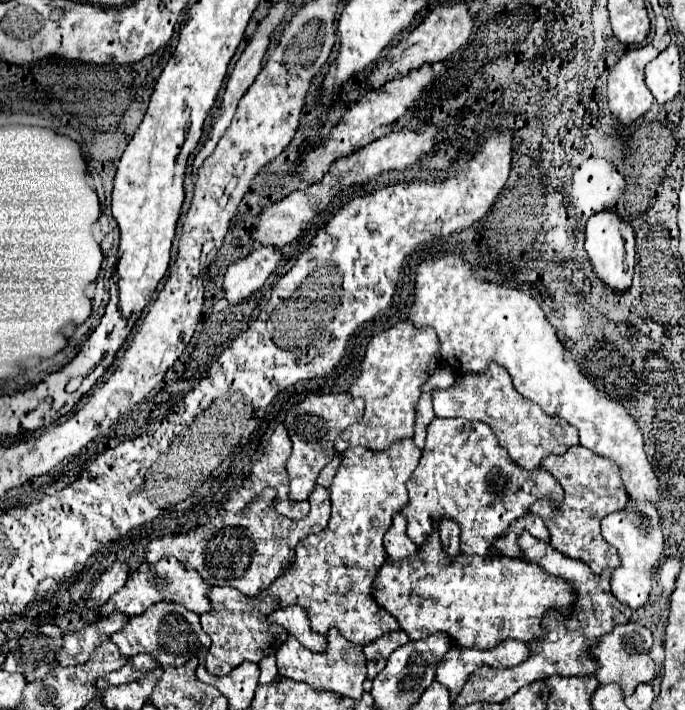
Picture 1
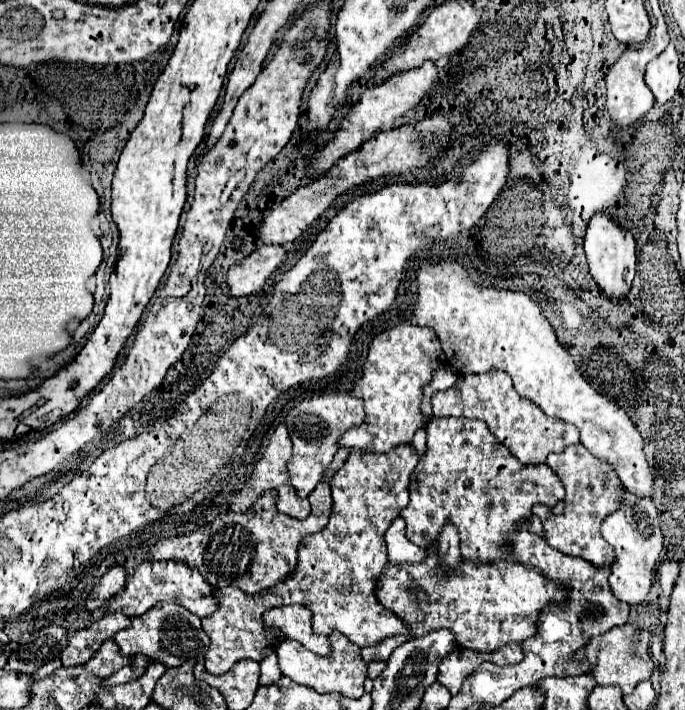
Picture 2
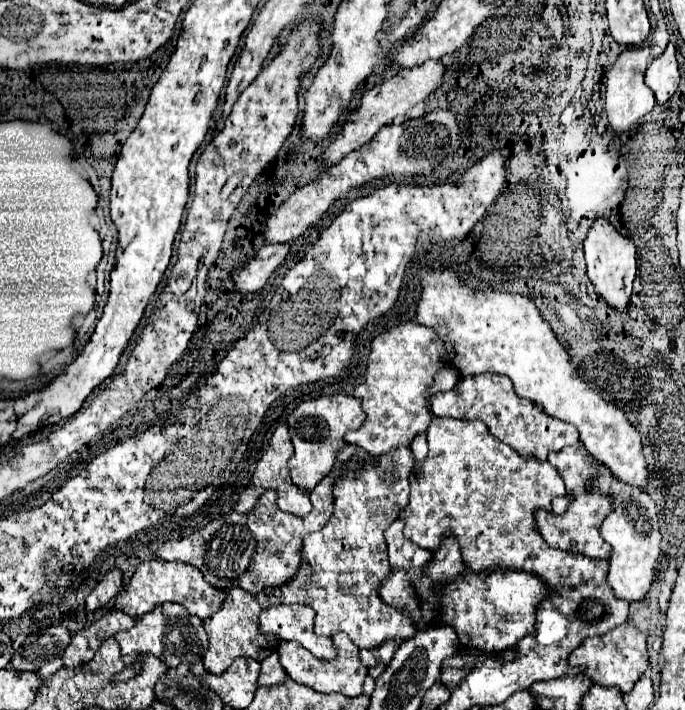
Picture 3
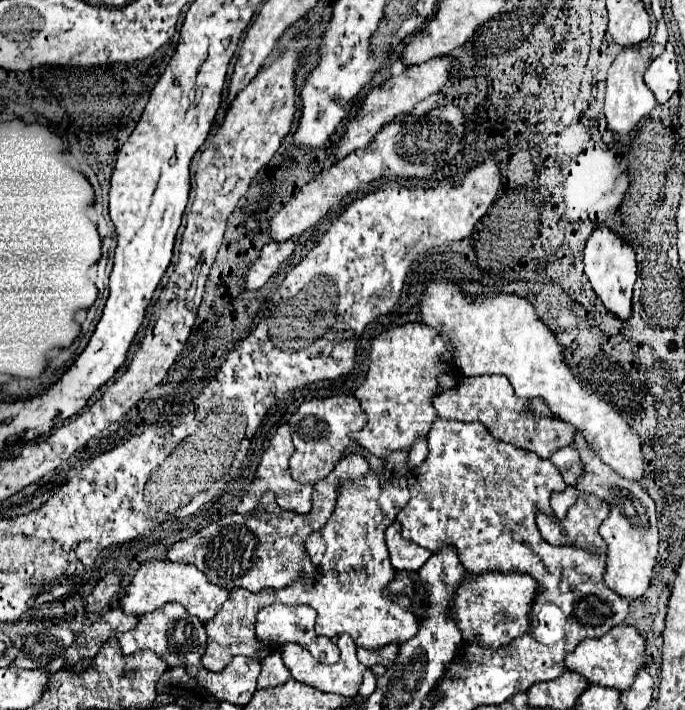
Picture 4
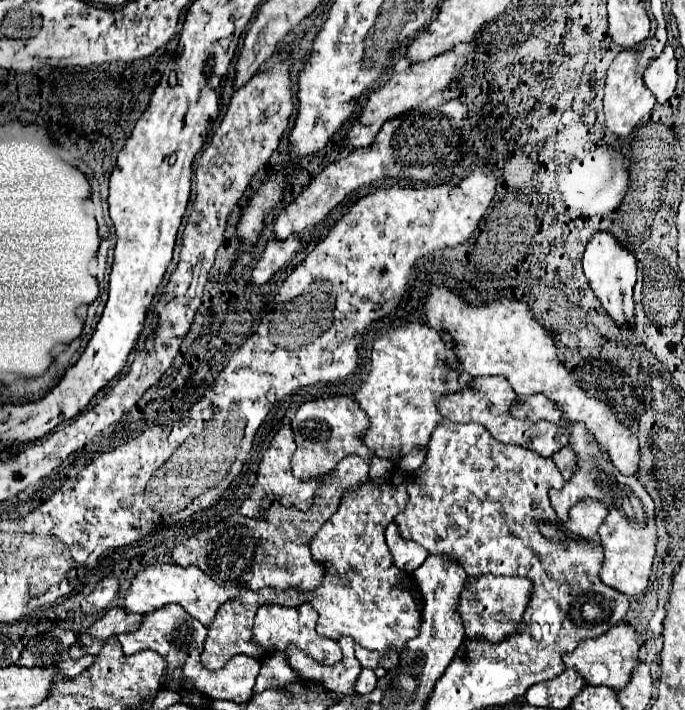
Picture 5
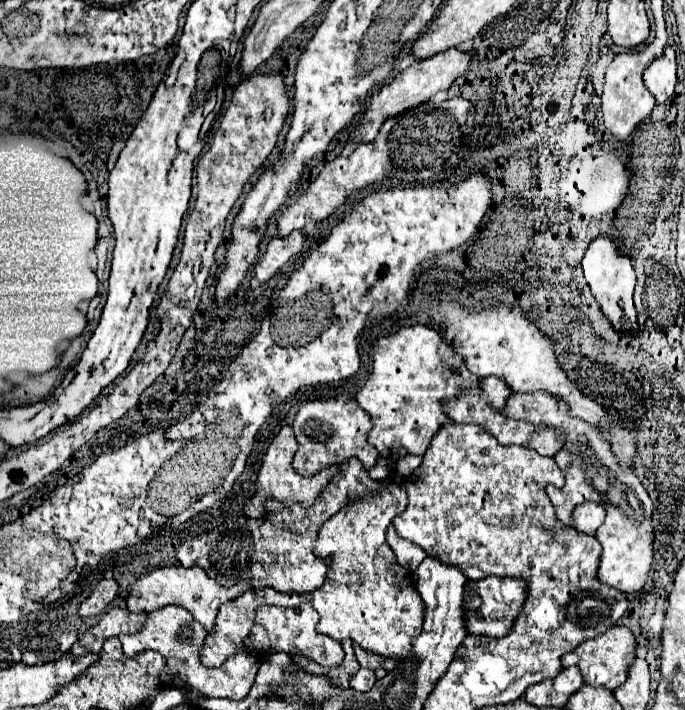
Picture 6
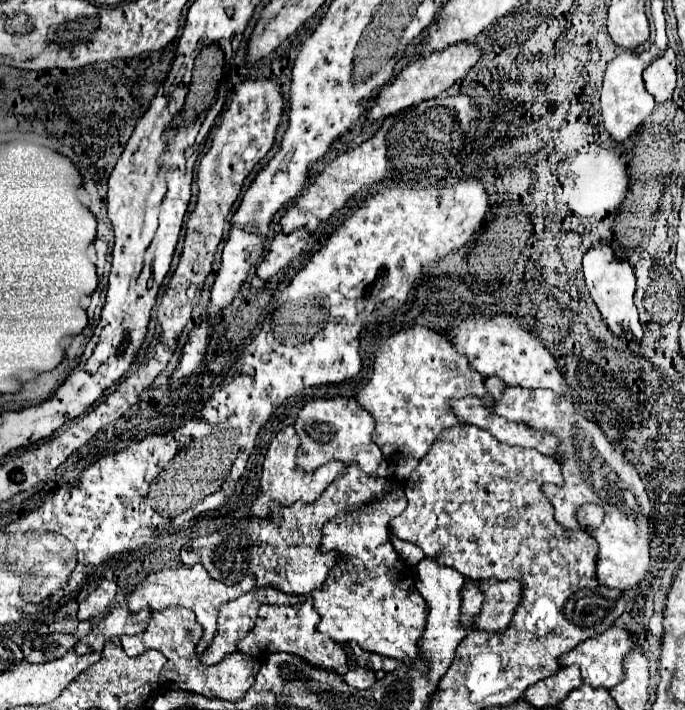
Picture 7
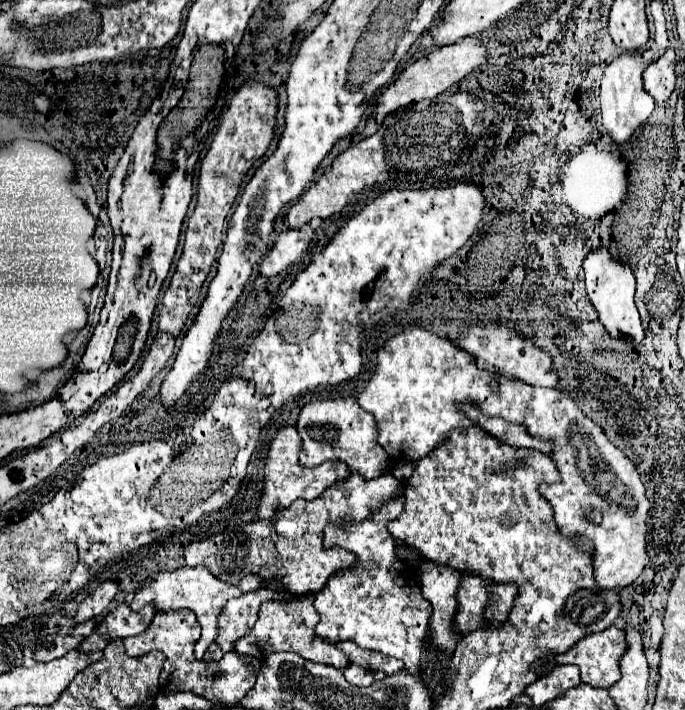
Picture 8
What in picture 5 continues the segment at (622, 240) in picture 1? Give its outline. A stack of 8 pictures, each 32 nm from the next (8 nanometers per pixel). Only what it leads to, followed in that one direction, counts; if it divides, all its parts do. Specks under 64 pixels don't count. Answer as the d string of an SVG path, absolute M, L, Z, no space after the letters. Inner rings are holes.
M596 232L584 250L584 274L596 294L596 298L602 302L604 310L618 322L632 322L634 320L634 302L632 302L632 288L636 284L636 258L634 252L626 246L620 246L620 242L608 234L608 232Z

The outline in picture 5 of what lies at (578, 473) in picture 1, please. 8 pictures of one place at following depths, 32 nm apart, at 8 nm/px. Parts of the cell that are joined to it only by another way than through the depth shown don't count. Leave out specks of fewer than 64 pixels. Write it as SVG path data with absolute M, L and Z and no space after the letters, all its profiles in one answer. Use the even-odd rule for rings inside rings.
M564 446L562 450L558 450L554 456L552 456L554 464L558 466L558 470L562 472L564 480L568 482L572 478L572 472L576 470L576 452L572 452L570 446ZM586 498L586 500L580 500L570 510L568 522L550 524L548 520L540 520L540 532L548 540L560 540L560 538L568 536L568 538L576 538L576 540L600 542L598 526L604 522L606 514L608 514L608 508L602 502L598 502L594 498Z

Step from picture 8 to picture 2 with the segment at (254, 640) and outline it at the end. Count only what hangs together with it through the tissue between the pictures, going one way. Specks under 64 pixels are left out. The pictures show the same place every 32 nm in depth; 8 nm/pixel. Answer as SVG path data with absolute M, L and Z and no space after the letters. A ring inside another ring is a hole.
M282 606L282 608L272 608L270 612L265 612L263 622L266 628L278 628L284 632L286 638L298 640L310 652L324 656L324 652L328 652L328 638L312 632L310 618L312 618L312 612L308 612L308 608Z

